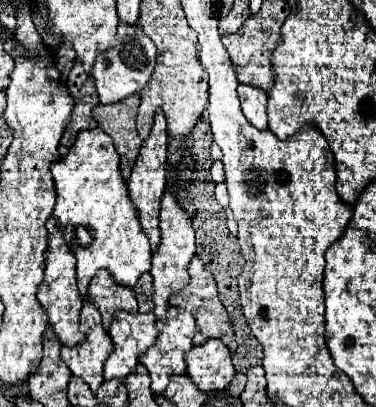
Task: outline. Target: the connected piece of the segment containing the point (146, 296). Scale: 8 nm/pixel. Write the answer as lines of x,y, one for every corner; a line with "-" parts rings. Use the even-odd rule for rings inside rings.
148,272
142,274
142,278
134,286
134,292
138,296
140,312
152,312
152,308
154,308
154,304
152,304
152,276

